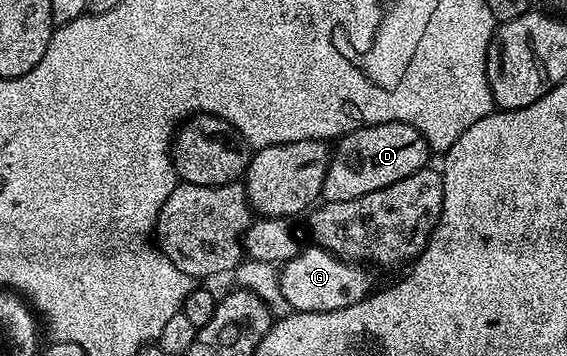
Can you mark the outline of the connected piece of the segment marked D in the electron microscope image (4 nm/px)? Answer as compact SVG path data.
M386 122L345 132L331 149L320 195L327 202L350 202L350 198L374 194L374 190L382 190L386 186L394 186L394 182L402 182L402 178L410 178L410 174L429 163L428 156L430 149L426 138L422 138L414 126L406 126L404 122Z

